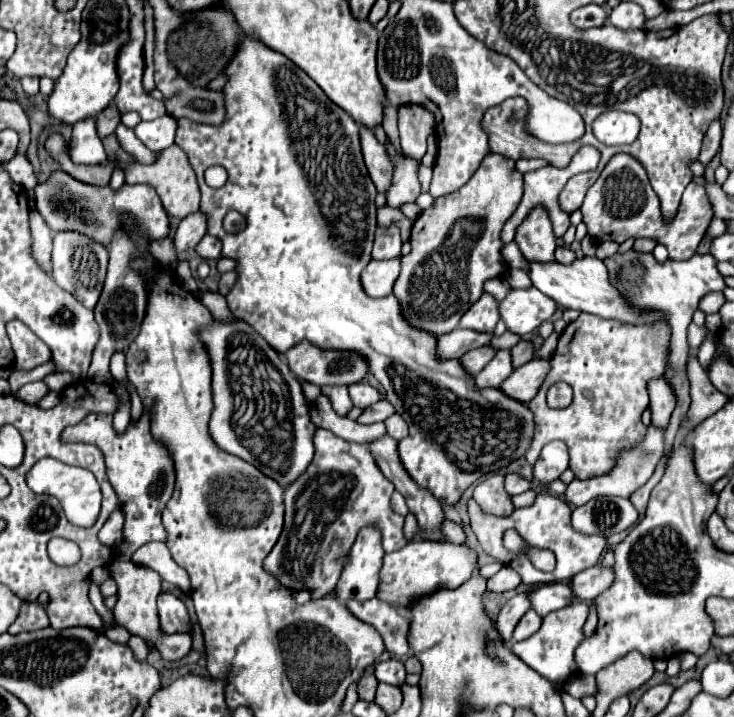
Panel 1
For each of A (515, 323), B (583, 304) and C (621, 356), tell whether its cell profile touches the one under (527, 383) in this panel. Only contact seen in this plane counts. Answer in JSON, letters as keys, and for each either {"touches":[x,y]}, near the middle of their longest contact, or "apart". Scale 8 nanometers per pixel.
{"A":"apart","B":"apart","C":{"touches":[543,382]}}

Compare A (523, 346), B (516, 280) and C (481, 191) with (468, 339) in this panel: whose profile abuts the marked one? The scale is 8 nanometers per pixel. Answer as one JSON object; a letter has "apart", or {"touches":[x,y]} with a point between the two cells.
{"A":"apart","B":"apart","C":{"touches":[448,331]}}

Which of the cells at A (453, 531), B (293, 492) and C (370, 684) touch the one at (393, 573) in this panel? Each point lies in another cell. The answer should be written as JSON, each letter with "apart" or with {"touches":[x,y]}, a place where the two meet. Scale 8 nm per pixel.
{"A":{"touches":[454,542]},"B":{"touches":[397,549]},"C":"apart"}

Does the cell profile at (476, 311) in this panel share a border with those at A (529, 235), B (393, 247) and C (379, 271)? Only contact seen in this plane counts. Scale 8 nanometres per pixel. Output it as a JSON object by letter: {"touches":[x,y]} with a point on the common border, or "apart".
{"A":"apart","B":"apart","C":"apart"}

